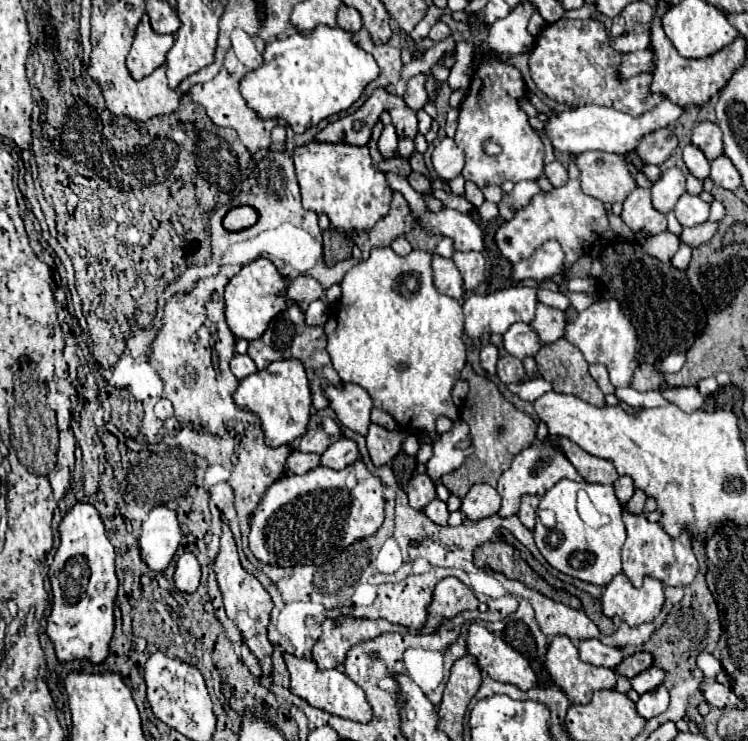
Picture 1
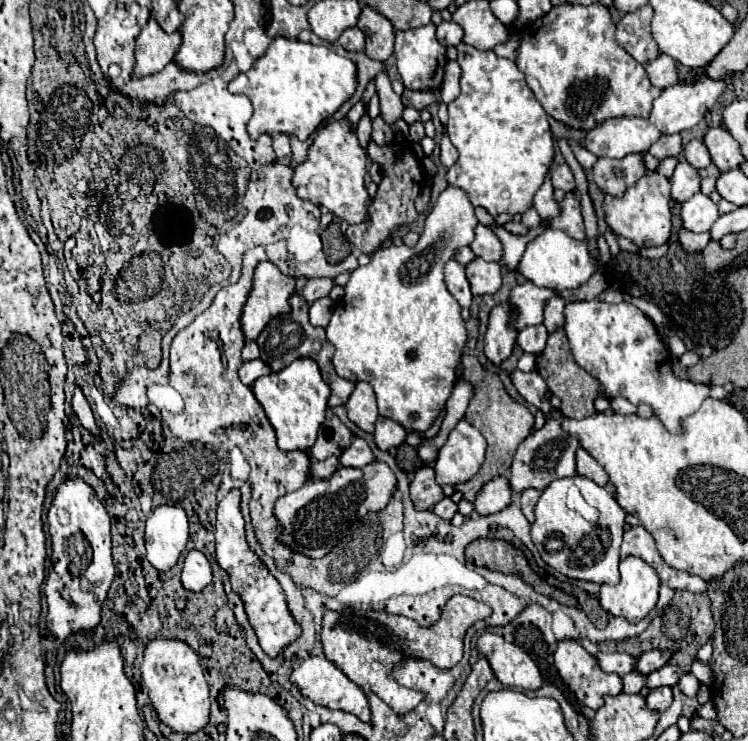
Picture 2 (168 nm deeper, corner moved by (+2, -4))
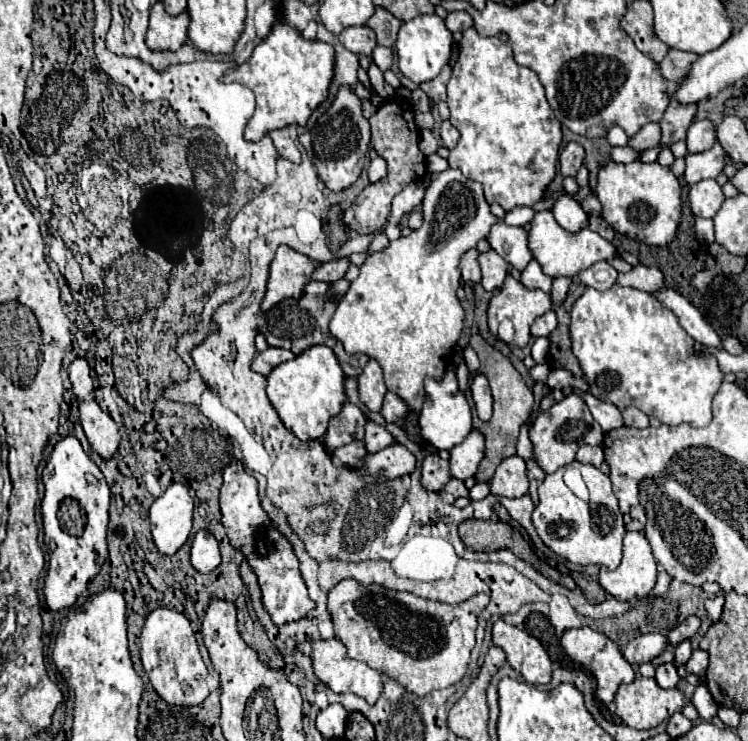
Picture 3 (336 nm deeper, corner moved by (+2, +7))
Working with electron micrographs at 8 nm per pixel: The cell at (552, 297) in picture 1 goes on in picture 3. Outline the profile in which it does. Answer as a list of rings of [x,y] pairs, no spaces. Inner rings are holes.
[[[614,285],[608,291],[586,287],[582,297],[572,305],[570,337],[572,351],[578,357],[596,399],[614,403],[618,409],[634,405],[666,425],[690,423],[692,427],[704,427],[710,423],[710,403],[720,389],[724,375],[710,353],[694,351],[694,339],[680,327],[678,317],[650,293],[622,285]]]

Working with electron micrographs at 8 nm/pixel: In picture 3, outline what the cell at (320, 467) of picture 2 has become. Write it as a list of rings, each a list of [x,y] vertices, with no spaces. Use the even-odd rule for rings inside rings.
[[[354,441],[350,445],[342,445],[342,447],[338,447],[334,451],[334,459],[338,463],[346,465],[346,467],[352,467],[352,469],[356,469],[362,463],[364,455],[366,455],[366,449],[364,449],[362,441]]]

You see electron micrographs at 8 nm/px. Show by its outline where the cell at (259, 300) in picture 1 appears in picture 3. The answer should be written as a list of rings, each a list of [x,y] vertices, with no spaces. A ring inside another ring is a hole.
[[[280,245],[276,257],[270,263],[266,295],[262,299],[260,313],[268,311],[272,305],[276,305],[282,299],[298,297],[298,293],[302,293],[302,285],[310,281],[314,269],[316,263],[310,261],[306,255],[300,255],[294,249]]]

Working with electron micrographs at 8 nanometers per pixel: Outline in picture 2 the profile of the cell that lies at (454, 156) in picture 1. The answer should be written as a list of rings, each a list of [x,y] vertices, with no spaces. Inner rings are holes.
[[[444,134],[444,136],[442,136],[442,142],[440,142],[440,162],[442,162],[446,168],[450,168],[456,160],[458,160],[458,150],[452,146],[448,134]]]

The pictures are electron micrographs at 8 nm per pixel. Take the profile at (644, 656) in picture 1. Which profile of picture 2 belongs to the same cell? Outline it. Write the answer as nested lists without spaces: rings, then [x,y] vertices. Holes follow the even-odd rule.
[[[650,650],[650,652],[644,652],[640,658],[638,658],[638,664],[636,664],[636,670],[642,672],[642,674],[650,674],[658,668],[662,668],[664,664],[668,664],[668,660],[672,658],[672,650]]]

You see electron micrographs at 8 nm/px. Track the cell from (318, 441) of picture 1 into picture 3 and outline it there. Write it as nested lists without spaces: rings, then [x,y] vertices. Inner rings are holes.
[[[344,403],[340,413],[330,419],[328,429],[326,429],[324,437],[322,437],[326,449],[334,451],[336,447],[342,447],[346,443],[362,439],[364,425],[366,425],[364,413],[356,405]]]

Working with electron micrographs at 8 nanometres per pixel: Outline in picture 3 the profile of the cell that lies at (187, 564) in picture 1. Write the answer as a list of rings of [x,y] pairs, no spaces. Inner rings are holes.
[[[198,531],[190,545],[190,561],[192,567],[200,573],[210,573],[220,565],[218,557],[218,541],[208,531]]]

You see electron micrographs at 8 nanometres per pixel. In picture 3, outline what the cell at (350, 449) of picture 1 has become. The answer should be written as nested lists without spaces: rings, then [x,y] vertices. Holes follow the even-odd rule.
[[[372,421],[366,423],[364,445],[366,445],[368,453],[376,453],[376,451],[380,451],[380,449],[384,449],[384,447],[388,447],[392,443],[394,443],[394,439],[392,439],[392,435],[384,427],[380,427],[380,425],[372,423]]]

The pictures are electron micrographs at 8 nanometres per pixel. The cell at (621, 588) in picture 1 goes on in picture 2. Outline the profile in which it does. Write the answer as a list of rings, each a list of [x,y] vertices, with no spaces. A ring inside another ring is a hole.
[[[626,556],[624,560],[620,560],[620,574],[622,574],[622,580],[616,586],[602,584],[602,590],[600,590],[600,596],[598,596],[600,604],[606,612],[610,612],[614,616],[622,616],[628,622],[638,622],[656,606],[660,580],[656,576],[654,566],[646,564],[638,556]]]

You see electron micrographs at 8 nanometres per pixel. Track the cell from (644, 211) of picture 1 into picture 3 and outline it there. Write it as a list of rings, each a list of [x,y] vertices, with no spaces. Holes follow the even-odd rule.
[[[608,161],[598,173],[598,185],[594,189],[602,203],[602,217],[616,233],[648,245],[668,245],[678,229],[682,215],[680,183],[668,167],[660,163],[614,163]]]

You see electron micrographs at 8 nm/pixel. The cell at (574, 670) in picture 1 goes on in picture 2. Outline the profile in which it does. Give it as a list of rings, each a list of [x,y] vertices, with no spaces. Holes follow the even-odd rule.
[[[564,640],[558,644],[556,652],[554,652],[554,666],[558,670],[558,674],[562,676],[562,680],[570,686],[570,690],[576,694],[576,698],[592,708],[598,710],[604,704],[604,696],[606,694],[620,694],[622,692],[622,678],[618,674],[608,674],[598,666],[598,660],[588,654],[576,640]]]

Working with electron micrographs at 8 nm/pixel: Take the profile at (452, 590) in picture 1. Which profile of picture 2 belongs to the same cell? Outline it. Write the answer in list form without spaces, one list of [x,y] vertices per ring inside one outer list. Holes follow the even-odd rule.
[[[454,596],[444,606],[444,612],[436,624],[430,628],[422,628],[416,620],[406,616],[390,616],[378,610],[358,610],[358,612],[332,612],[328,610],[322,620],[322,646],[328,660],[336,662],[342,672],[354,680],[358,686],[368,688],[378,694],[396,714],[412,712],[420,700],[424,700],[424,692],[406,688],[392,678],[394,664],[400,664],[404,658],[428,660],[436,668],[450,670],[464,656],[464,636],[466,630],[486,616],[490,616],[490,608],[484,602],[478,602],[468,596]]]

